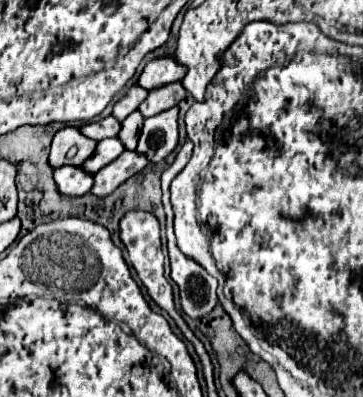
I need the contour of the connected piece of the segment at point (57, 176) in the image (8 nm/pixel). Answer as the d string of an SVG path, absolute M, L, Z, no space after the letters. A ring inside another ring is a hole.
M58 168L54 170L54 182L62 196L84 196L92 188L92 174L86 174L82 168Z

